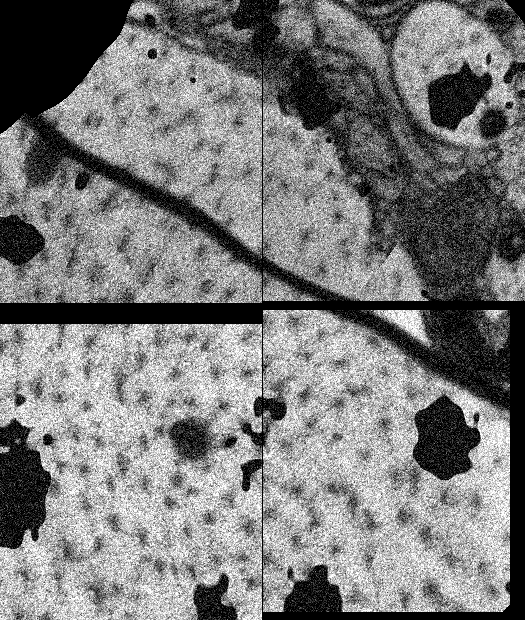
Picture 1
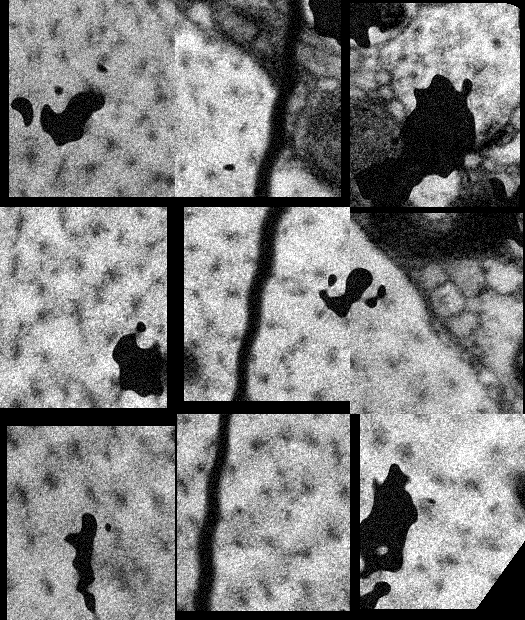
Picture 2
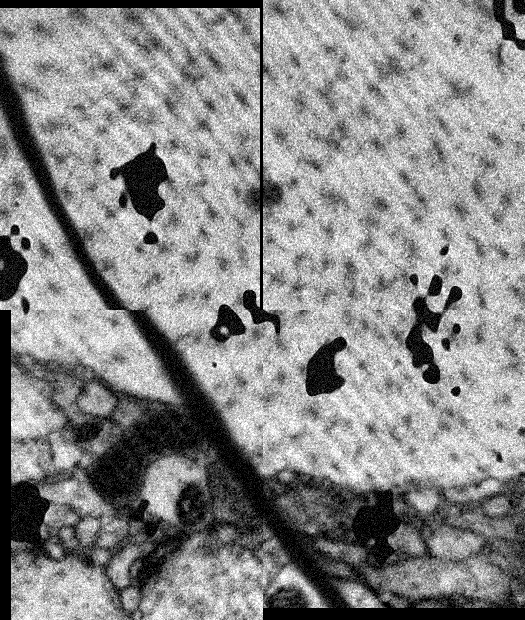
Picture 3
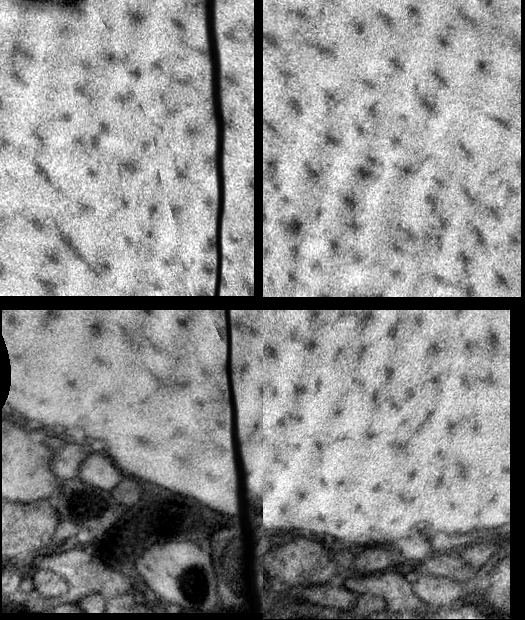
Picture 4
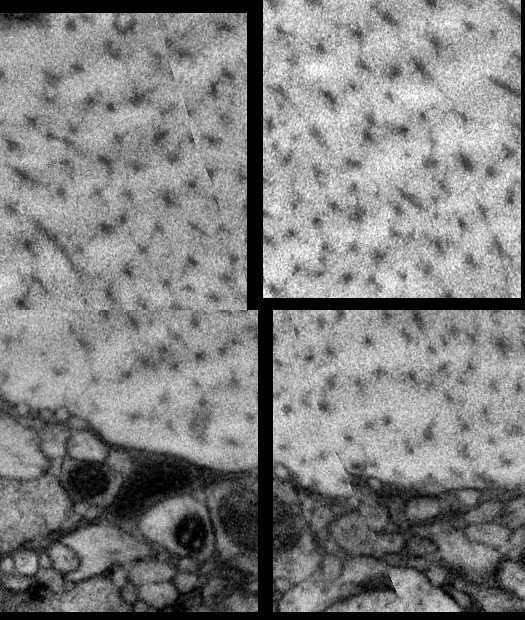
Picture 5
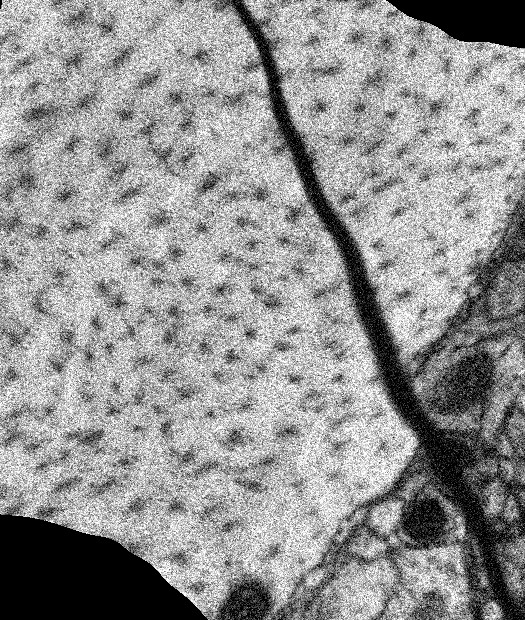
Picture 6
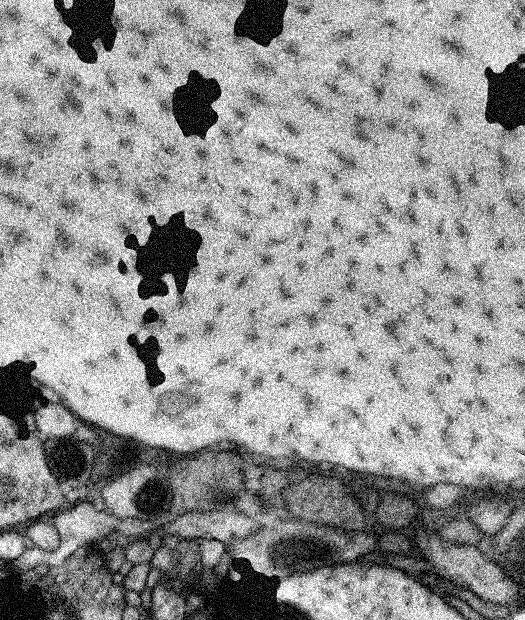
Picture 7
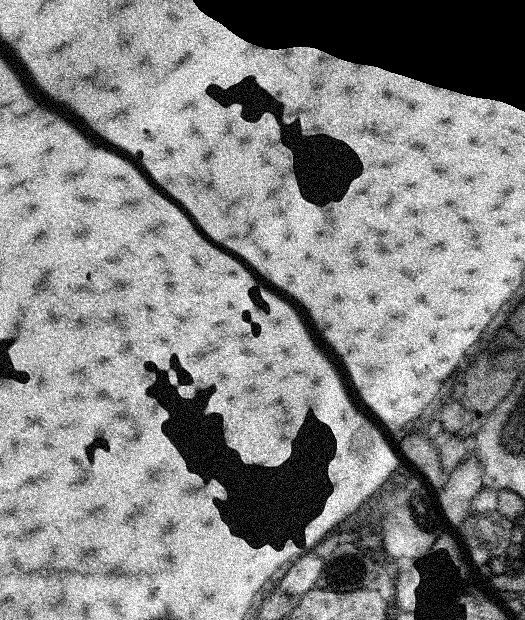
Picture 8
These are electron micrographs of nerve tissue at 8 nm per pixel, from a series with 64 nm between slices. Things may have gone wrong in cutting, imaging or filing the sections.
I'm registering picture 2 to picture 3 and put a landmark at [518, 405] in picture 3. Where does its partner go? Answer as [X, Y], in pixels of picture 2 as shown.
[95, 41]

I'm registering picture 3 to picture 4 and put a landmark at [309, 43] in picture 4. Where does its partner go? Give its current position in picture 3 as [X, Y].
[279, 11]

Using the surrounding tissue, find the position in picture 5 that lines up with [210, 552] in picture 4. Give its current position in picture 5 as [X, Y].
[206, 506]

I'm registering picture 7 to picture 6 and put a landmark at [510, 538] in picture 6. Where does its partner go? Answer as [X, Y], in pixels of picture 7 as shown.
[104, 575]

